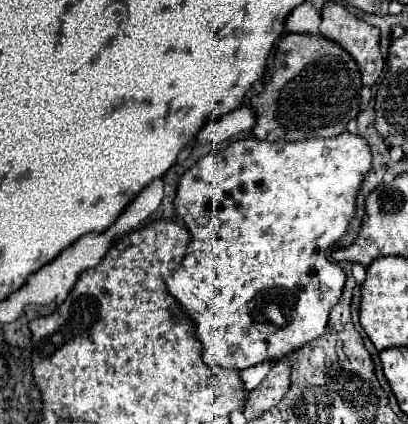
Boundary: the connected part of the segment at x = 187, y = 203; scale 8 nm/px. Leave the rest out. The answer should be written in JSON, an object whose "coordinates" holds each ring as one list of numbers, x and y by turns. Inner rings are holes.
{"coordinates":[[341,133,331,139,307,139,297,143,269,143,269,141,257,141,257,139,241,139,231,143,227,149,219,152,211,152,200,158,191,169,183,173,177,185,177,195,173,201,175,213,183,219,187,231,191,233,191,241,187,245,187,253,183,257,181,267,171,275,167,281,167,291,175,297,175,301,181,305,183,313,195,323,195,337,203,343,203,359,211,369,237,369,243,371,247,367,255,367,265,361,281,361,289,353,305,347,313,339,321,337,325,333,325,325,329,321,329,311,333,305,337,305,343,287,345,287,345,273,340,265,327,260,325,251,337,243,345,233,347,227,355,215,355,197,361,187,363,175,371,169,371,151,365,139,361,139,355,133],[263,305,277,305,277,309,283,315,283,323,275,325,271,323,265,313]]}

